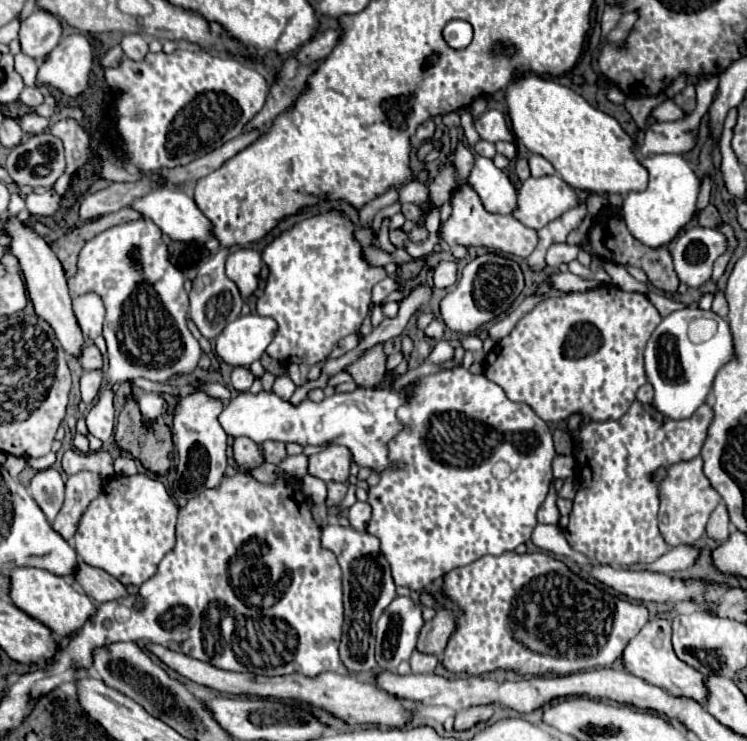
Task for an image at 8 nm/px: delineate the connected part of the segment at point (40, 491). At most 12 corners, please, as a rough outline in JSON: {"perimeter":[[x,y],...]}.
{"perimeter":[[54,468],[32,478],[30,492],[52,524],[64,502],[64,482]]}

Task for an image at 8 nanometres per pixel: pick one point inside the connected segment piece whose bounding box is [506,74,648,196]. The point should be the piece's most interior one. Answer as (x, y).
(589, 149)

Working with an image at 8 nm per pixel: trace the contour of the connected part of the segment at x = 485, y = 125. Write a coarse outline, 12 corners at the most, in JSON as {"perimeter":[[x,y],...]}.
{"perimeter":[[488,110],[476,120],[482,140],[514,142],[506,116]]}

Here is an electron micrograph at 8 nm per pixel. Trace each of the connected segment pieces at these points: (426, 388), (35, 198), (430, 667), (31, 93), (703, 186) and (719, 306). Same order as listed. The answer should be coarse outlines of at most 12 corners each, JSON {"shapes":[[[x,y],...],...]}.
{"shapes":[[[462,366],[410,382],[368,488],[396,586],[530,540],[546,422]],[[30,192],[26,208],[36,218],[58,210],[56,192]],[[416,650],[410,658],[412,672],[434,672],[438,658]],[[24,86],[18,98],[24,106],[36,108],[44,96],[34,86]],[[708,177],[700,184],[696,212],[710,203],[711,182]],[[724,292],[714,296],[712,312],[726,318],[728,302]]]}

